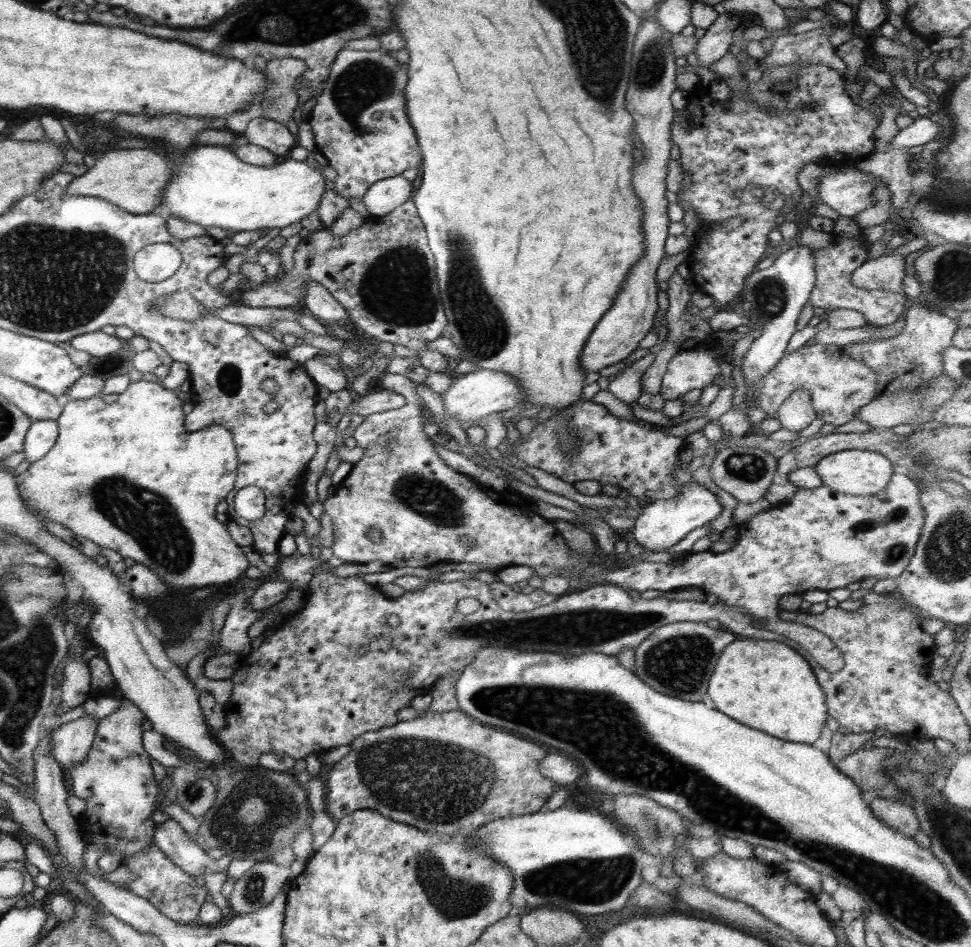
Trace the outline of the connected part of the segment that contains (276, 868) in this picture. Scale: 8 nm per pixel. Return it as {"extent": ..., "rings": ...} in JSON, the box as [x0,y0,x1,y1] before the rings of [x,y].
{"extent":[229,861,291,915],"rings":[[[258,861],[242,874],[230,894],[229,908],[240,915],[256,912],[268,906],[282,891],[282,885],[291,880],[291,868],[272,861]]]}

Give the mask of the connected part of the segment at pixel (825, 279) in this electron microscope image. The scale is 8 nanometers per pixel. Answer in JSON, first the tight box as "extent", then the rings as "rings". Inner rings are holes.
{"extent":[808,233,911,327],"rings":[[[832,233],[832,240],[829,246],[824,249],[812,248],[812,258],[814,258],[814,274],[816,274],[815,288],[810,293],[808,304],[821,310],[834,310],[838,308],[848,308],[856,310],[864,316],[864,320],[870,326],[887,327],[896,323],[911,301],[904,292],[894,293],[882,290],[866,290],[856,288],[852,285],[851,278],[854,270],[862,266],[868,259],[869,248],[865,240],[861,238],[861,233],[852,239],[838,241],[836,233]]]}

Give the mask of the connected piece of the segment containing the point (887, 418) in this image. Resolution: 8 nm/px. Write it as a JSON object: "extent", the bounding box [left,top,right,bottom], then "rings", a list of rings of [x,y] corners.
{"extent":[855,371,954,429],"rings":[[[942,371],[938,378],[932,378],[932,384],[928,388],[922,388],[920,392],[912,392],[910,388],[904,390],[904,394],[890,394],[884,398],[873,399],[865,407],[859,408],[855,416],[867,422],[875,429],[891,429],[898,424],[921,424],[932,419],[933,412],[943,403],[950,400],[954,393],[954,382]]]}

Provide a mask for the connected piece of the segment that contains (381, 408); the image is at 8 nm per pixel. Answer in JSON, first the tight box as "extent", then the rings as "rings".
{"extent":[344,389,405,416],"rings":[[[377,389],[374,392],[367,392],[364,396],[352,399],[352,403],[344,414],[349,411],[354,414],[368,416],[374,412],[386,412],[386,410],[401,409],[405,404],[405,398],[396,392]]]}

